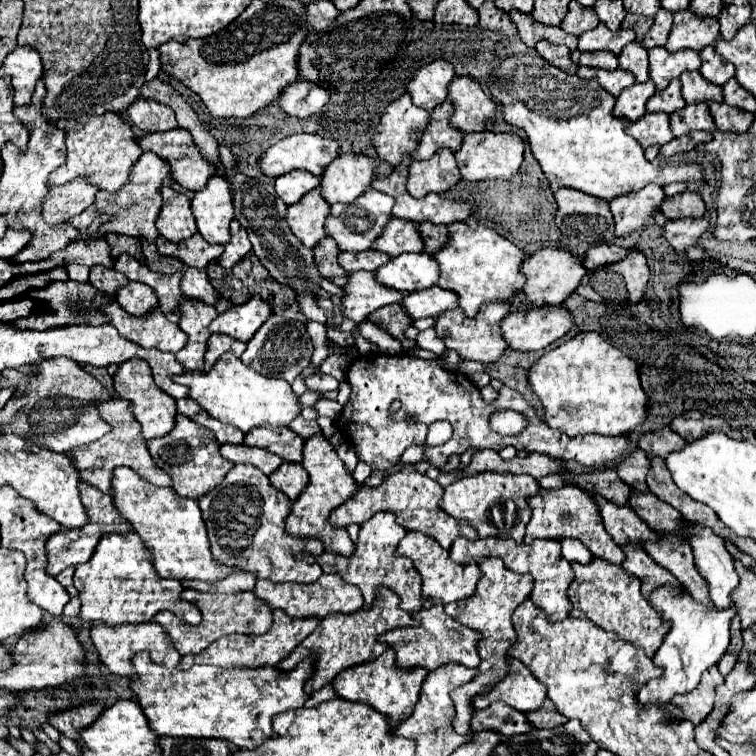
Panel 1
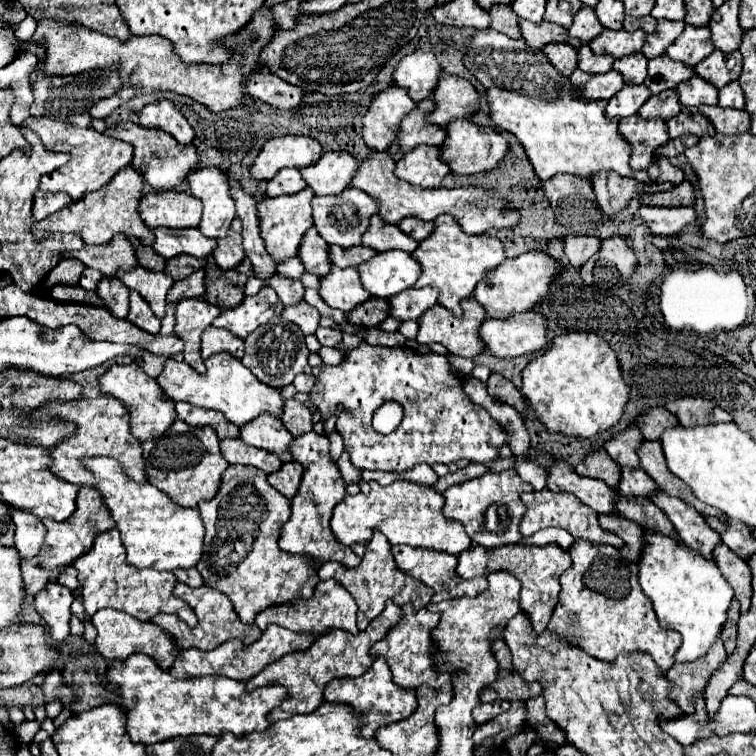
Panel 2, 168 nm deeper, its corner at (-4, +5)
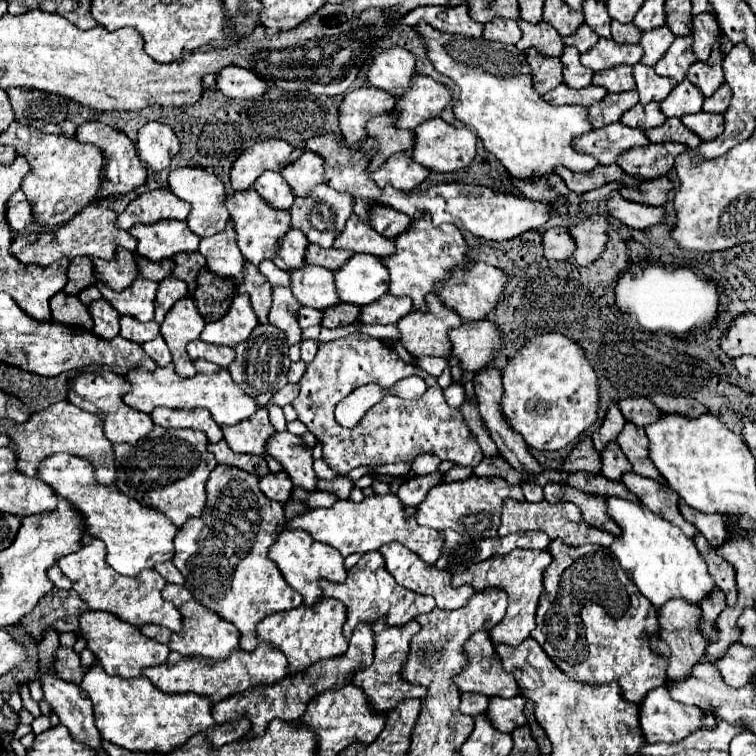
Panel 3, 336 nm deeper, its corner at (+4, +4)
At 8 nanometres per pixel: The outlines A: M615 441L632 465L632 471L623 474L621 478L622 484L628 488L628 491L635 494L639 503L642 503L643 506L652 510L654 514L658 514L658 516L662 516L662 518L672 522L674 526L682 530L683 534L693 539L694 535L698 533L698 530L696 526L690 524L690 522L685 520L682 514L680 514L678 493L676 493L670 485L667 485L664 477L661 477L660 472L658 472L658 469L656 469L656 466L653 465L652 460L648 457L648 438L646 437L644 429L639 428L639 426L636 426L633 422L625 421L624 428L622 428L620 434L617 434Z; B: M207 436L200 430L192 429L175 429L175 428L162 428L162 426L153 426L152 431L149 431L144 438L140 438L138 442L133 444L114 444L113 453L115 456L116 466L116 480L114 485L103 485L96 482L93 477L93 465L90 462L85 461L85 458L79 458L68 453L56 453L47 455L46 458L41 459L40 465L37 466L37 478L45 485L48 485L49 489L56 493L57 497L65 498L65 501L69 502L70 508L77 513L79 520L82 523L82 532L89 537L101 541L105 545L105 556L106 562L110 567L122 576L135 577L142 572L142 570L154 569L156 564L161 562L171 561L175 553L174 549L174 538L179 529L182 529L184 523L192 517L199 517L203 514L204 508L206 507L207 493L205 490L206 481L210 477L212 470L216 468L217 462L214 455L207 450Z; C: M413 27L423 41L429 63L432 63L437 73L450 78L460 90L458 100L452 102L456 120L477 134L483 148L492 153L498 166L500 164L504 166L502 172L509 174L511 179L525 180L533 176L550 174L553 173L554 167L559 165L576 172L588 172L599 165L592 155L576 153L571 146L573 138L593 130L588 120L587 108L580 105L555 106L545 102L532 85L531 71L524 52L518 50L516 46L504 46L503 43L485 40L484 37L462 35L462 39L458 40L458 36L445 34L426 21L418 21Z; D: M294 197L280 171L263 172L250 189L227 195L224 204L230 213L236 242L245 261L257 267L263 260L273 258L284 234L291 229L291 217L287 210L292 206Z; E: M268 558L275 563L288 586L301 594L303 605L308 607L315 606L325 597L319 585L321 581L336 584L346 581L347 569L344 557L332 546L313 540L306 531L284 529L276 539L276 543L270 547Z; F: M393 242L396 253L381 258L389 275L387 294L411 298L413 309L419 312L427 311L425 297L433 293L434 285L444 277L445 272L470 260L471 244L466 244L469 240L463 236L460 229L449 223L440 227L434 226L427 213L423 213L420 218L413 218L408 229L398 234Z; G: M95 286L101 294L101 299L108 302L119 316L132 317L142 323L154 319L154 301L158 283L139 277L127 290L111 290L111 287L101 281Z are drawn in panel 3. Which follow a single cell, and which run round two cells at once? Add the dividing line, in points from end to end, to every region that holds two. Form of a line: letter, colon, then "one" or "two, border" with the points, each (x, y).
A: two, border (632, 471), (645, 477), (665, 482)
B: two, border (112, 486), (115, 486), (121, 492), (144, 505), (162, 513), (178, 529)
C: one
D: two, border (253, 187), (256, 193), (272, 208), (286, 210)
E: one
F: one
G: one

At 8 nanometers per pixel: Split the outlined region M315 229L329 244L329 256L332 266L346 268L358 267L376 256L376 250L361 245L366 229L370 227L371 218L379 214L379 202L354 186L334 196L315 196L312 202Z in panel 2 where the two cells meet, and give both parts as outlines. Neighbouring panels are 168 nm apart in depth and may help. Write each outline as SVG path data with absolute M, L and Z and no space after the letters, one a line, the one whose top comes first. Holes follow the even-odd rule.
M354 186L334 196L315 196L312 202L315 229L329 245L353 247L362 243L366 229L370 227L371 218L379 214L379 202Z
M329 245L329 256L331 257L332 266L346 268L358 267L367 261L371 261L376 256L376 250L365 245L353 247L339 247Z

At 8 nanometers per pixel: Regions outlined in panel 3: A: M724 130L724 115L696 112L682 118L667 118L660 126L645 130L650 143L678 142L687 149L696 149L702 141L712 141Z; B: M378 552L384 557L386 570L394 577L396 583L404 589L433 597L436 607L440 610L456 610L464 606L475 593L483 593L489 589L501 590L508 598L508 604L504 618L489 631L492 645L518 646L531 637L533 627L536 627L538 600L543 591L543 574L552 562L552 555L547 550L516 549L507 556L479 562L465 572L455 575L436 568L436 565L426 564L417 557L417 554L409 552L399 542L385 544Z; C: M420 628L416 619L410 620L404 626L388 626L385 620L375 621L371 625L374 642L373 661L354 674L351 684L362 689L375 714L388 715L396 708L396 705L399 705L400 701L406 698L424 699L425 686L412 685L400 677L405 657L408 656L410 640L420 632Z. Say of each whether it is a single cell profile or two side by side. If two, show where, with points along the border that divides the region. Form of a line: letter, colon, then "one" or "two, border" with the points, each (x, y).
A: two, border (679, 119), (690, 130), (702, 140)
B: two, border (453, 575), (450, 580), (453, 585), (467, 583), (475, 592)
C: one

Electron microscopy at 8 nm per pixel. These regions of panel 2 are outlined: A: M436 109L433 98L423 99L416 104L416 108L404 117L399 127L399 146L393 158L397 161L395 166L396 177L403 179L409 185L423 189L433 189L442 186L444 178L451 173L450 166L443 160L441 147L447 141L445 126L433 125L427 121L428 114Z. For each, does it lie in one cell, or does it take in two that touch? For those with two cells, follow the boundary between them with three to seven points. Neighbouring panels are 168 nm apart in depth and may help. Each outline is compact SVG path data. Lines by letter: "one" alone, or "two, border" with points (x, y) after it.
A: two, border (440, 148), (435, 145), (425, 144), (416, 146), (397, 161)

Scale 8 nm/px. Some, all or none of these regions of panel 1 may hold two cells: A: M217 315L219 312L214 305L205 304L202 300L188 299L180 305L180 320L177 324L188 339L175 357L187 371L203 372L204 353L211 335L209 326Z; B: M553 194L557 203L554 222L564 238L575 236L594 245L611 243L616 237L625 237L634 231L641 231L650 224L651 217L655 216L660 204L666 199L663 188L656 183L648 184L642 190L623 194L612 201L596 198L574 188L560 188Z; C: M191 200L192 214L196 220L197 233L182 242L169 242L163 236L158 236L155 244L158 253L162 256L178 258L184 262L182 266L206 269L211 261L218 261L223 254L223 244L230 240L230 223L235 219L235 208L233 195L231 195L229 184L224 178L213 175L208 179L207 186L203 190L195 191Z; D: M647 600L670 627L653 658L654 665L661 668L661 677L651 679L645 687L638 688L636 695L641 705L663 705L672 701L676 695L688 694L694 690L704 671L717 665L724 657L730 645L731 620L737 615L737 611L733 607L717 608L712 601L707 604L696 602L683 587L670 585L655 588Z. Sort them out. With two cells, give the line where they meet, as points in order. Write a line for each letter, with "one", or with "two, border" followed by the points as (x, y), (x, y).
A: one
B: two, border (609, 201), (608, 207), (612, 214), (615, 237)
C: two, border (197, 233), (210, 243), (222, 245)
D: one

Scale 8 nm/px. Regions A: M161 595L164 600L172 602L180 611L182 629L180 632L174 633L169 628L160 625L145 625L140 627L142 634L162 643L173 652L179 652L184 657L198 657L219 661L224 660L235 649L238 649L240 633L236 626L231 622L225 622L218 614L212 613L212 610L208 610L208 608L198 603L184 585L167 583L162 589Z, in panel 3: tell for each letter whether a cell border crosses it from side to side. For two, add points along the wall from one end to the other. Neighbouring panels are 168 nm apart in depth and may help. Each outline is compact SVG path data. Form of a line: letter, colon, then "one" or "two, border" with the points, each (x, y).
A: one

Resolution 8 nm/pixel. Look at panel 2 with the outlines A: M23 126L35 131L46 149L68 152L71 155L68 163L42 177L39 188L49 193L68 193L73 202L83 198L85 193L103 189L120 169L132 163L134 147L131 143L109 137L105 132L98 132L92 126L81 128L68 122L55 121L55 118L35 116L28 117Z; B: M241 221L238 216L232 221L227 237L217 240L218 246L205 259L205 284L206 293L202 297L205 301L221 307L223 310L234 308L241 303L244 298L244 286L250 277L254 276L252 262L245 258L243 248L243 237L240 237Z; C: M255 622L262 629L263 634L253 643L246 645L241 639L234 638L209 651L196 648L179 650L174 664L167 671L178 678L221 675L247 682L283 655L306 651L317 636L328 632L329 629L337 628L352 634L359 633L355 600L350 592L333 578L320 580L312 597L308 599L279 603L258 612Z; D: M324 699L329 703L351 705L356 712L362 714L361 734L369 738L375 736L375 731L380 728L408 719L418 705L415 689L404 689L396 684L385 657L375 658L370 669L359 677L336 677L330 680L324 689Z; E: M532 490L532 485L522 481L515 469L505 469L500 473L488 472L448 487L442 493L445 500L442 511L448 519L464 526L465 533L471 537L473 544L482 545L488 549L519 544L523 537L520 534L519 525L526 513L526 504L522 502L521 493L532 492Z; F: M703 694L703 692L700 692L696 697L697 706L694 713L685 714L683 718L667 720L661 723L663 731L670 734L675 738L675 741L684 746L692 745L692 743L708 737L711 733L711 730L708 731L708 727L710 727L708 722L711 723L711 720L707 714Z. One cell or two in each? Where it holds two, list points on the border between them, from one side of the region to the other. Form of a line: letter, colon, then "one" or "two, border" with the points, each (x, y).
A: one
B: two, border (212, 255), (214, 261), (221, 268), (225, 269), (233, 267), (244, 259)
C: two, border (263, 632), (273, 622), (291, 630), (309, 632), (316, 636)
D: one
E: one
F: one

